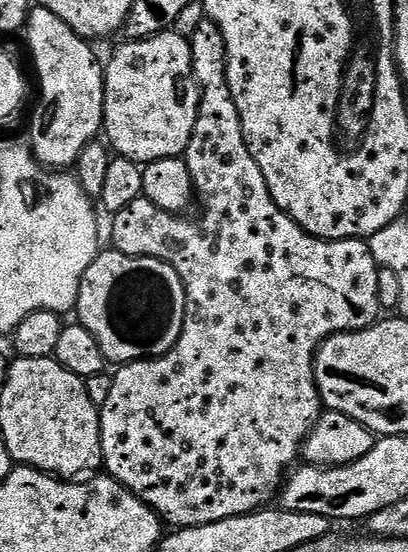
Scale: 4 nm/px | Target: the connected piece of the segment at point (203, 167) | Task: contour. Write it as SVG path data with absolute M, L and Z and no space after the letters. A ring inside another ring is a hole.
M206 18L200 25L198 25L198 30L194 30L194 34L188 37L188 45L190 46L190 58L192 59L192 65L194 66L194 78L196 79L196 85L200 88L200 105L198 106L198 118L194 122L194 134L188 143L186 159L188 161L188 169L190 170L190 178L196 187L196 200L198 201L198 204L201 204L201 206L204 207L204 213L201 214L200 221L195 224L192 220L184 220L188 218L185 218L183 215L173 214L166 210L158 210L158 206L154 206L154 202L150 202L143 198L135 200L134 202L130 202L130 206L126 206L126 210L115 213L115 215L111 217L111 247L115 249L115 251L126 254L127 256L149 256L150 258L158 258L167 264L172 264L174 270L178 274L178 278L182 278L184 289L188 295L188 302L191 307L189 307L187 316L184 317L184 329L178 338L178 342L165 356L157 356L150 360L135 360L132 364L126 364L115 369L112 378L114 386L110 390L110 398L106 398L106 402L99 409L100 433L102 434L102 454L104 455L103 471L107 473L107 475L111 476L113 480L118 480L122 486L129 488L129 490L134 493L143 504L150 506L165 525L172 524L168 526L175 526L177 529L197 528L198 526L206 526L207 524L213 524L214 522L222 522L226 518L234 518L235 516L245 516L251 512L259 512L260 509L269 507L269 505L275 501L272 500L275 496L277 499L278 493L281 491L282 485L286 477L289 475L290 469L301 459L304 439L308 437L310 430L318 422L322 411L320 391L316 385L317 350L319 350L320 345L323 344L324 341L328 340L332 336L337 336L339 332L361 332L363 328L369 328L371 324L376 323L376 321L381 319L382 316L382 309L378 302L378 274L380 273L380 268L378 267L375 258L371 256L371 251L369 250L367 243L365 243L364 240L319 240L317 236L311 236L306 229L299 228L288 215L281 212L278 205L274 202L274 198L266 186L266 178L262 178L262 170L258 166L258 162L254 162L254 158L248 149L246 138L243 137L242 118L239 117L238 108L234 104L234 98L231 97L230 86L227 85L227 44L223 37L222 30L218 28L214 21Z

